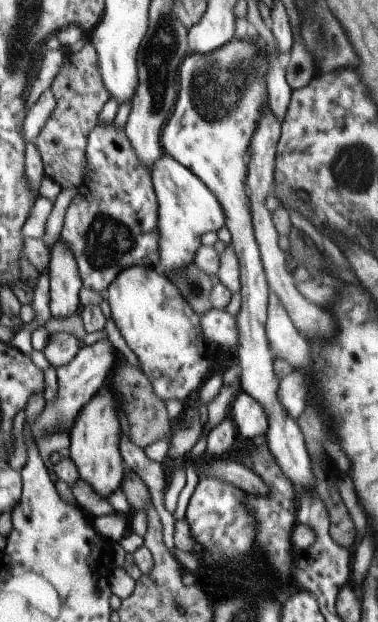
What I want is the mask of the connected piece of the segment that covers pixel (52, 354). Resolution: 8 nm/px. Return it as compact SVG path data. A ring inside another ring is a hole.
M55 332L51 334L51 338L49 338L49 342L43 348L42 353L49 365L57 369L59 366L64 366L67 362L70 362L83 344L89 344L87 338L77 340L73 334Z

